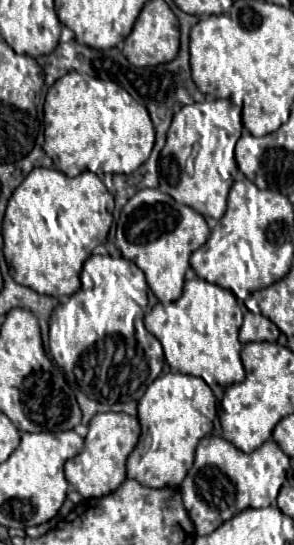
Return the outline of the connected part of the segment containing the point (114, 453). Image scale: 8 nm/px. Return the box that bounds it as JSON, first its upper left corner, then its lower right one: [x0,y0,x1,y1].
[65,412,141,498]

